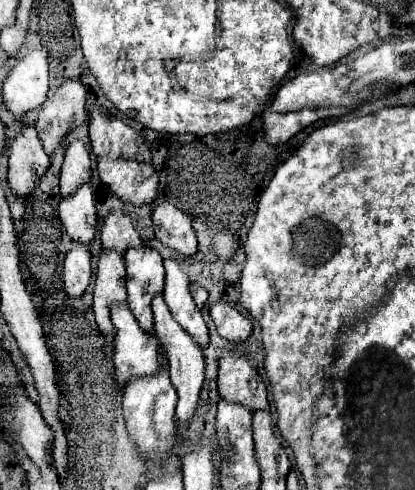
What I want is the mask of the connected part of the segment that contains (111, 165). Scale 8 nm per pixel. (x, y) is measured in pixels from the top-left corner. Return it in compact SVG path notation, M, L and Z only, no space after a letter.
M98 160L98 174L102 182L126 204L132 206L144 206L152 204L156 198L158 190L158 176L154 176L154 166L152 164L142 164L142 162L132 162L132 160Z

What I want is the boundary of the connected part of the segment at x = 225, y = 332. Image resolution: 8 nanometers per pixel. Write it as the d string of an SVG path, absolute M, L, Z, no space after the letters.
M218 302L212 306L210 316L216 324L216 330L220 334L220 338L232 342L232 344L240 344L244 342L250 332L252 332L252 322L248 318L244 318L234 306L230 306L228 302Z

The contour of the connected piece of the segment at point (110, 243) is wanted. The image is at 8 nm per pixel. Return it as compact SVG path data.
M110 212L104 218L100 240L104 250L118 250L120 254L124 254L124 250L132 246L142 246L142 240L134 230L130 216L122 212Z

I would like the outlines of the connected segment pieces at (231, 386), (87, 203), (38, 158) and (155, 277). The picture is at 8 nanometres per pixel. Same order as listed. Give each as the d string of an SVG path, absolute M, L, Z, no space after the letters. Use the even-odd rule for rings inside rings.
M226 350L220 358L218 390L220 398L228 398L228 402L240 402L252 412L270 408L262 378L254 370L254 366L238 352Z
M84 184L74 196L62 200L58 214L66 234L72 240L82 242L84 246L90 246L96 234L96 224L98 224L90 184Z
M30 126L22 130L10 142L10 158L8 158L8 184L14 196L26 198L34 192L36 182L46 174L50 166L50 158L38 140L36 128Z
M144 246L142 250L128 250L124 258L128 308L132 308L132 314L144 332L154 330L152 298L164 290L162 256L156 250Z

